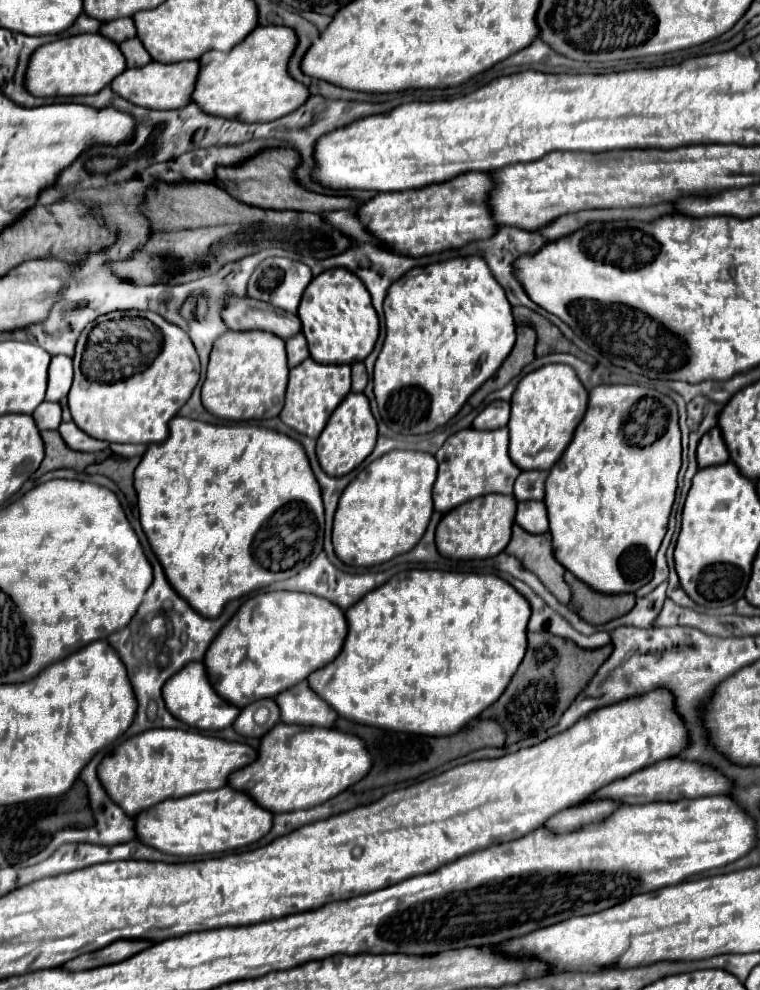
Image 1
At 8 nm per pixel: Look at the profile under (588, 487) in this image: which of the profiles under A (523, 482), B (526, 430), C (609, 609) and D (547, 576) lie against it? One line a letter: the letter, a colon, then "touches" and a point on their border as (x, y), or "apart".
A: touches (544, 484)
B: touches (574, 432)
C: touches (594, 589)
D: touches (553, 553)

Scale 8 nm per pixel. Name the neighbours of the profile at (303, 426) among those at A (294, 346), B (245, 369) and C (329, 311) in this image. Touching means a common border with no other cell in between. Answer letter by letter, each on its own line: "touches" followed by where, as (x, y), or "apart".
A: touches (300, 363)
B: touches (285, 391)
C: touches (328, 363)

